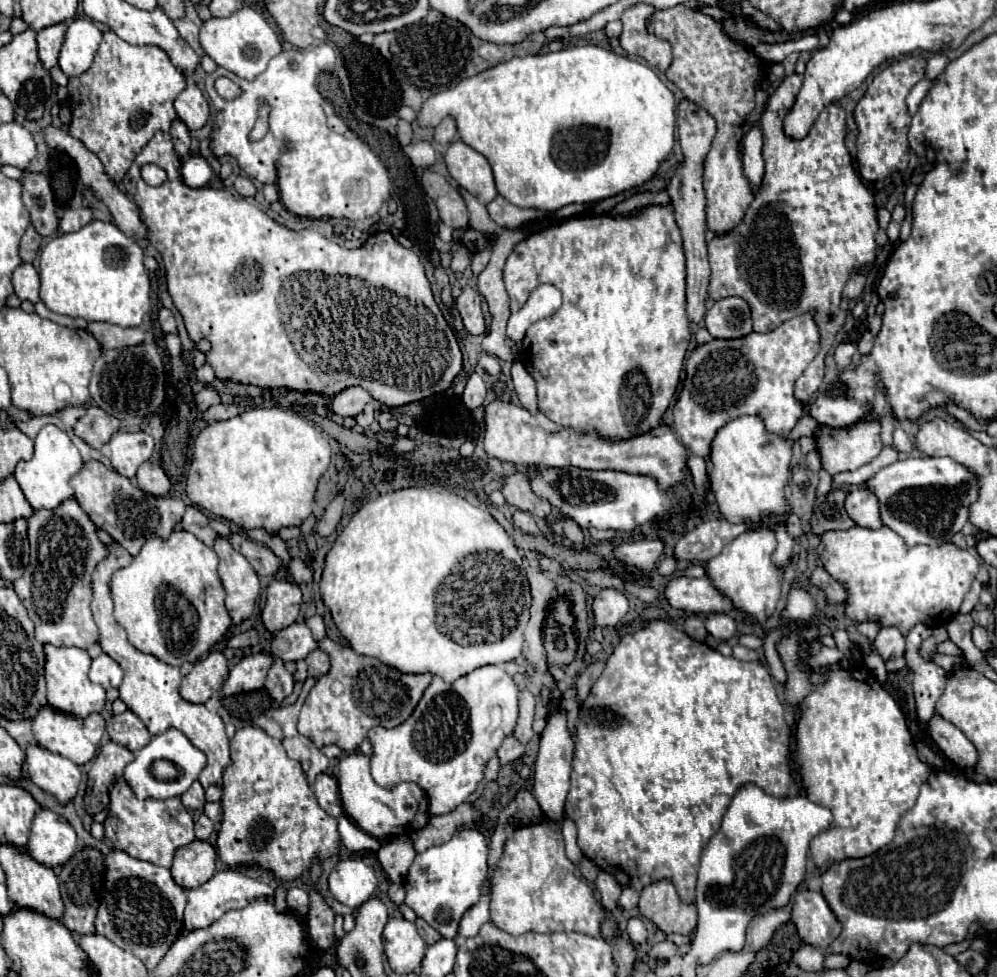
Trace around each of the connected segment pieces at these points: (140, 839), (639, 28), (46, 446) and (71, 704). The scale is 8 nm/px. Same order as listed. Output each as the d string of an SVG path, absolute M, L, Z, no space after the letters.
M120 779L110 789L108 817L104 821L104 837L114 849L128 853L134 859L150 861L154 865L170 867L174 851L182 845L194 841L194 821L188 809L182 805L180 797L174 799L138 799L132 787Z
M636 3L624 9L620 17L624 25L620 45L626 53L638 55L650 65L658 65L662 71L666 71L672 63L672 45L666 39L648 31L648 21L654 17L656 11L658 9L648 3Z
M46 425L34 439L34 455L30 461L20 461L16 465L14 479L18 481L22 493L26 495L32 509L56 509L66 499L74 497L74 489L70 485L70 479L84 467L84 461L78 453L78 449L72 445L70 435L60 431L56 425Z
M44 645L46 651L46 685L48 703L62 713L86 719L92 713L100 713L106 705L106 691L88 679L90 655L84 649L56 649L54 645Z

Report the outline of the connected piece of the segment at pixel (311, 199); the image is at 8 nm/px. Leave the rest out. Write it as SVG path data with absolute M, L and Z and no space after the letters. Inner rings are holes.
M324 43L304 51L282 51L280 57L274 57L268 69L254 81L244 81L224 67L218 67L206 77L206 91L216 109L216 127L212 129L210 147L218 157L236 157L240 169L264 185L277 184L278 169L280 201L294 215L362 221L374 217L392 197L392 183L386 165L366 143L358 137L346 139L344 135L330 131L326 125L326 115L320 107L325 99L316 87L316 79L322 73L330 73L334 61L336 55L332 45ZM218 77L230 77L240 85L242 93L232 101L222 99L214 89ZM260 101L266 101L272 107L268 115L270 131L264 139L248 143L248 131L258 119ZM322 191L328 191L328 199L322 199Z

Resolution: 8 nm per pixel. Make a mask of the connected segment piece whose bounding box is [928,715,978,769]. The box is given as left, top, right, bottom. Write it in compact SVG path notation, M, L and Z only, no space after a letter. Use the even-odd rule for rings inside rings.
M934 715L928 721L928 733L952 763L966 769L976 767L978 763L976 747L964 737L964 733L954 723L946 721L940 715Z

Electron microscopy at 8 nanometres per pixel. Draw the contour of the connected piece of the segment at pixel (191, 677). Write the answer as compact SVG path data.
M218 651L208 653L208 657L194 663L192 671L184 677L180 685L180 695L190 703L206 703L214 693L218 693L228 677L226 657Z

